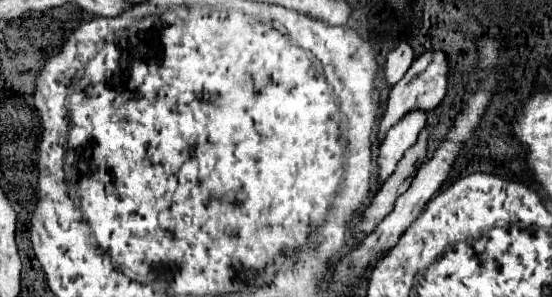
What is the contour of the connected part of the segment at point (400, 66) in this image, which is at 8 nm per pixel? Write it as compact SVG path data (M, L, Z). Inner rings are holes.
M400 42L396 50L392 50L386 58L386 64L384 64L384 84L388 88L392 88L404 74L406 70L410 68L414 60L414 52L410 48L410 44L406 42Z

